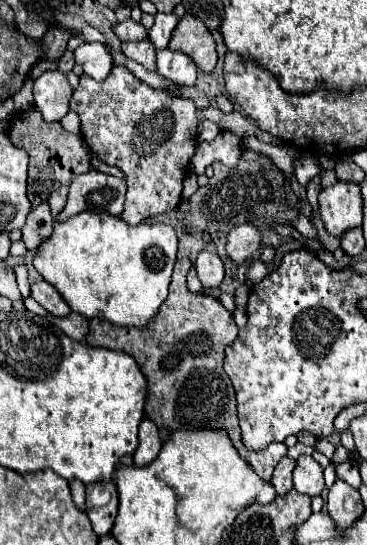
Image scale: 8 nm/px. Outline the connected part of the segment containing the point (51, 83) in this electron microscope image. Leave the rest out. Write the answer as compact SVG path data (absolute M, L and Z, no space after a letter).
M53 69L35 79L33 95L35 107L41 111L45 121L61 121L69 111L69 99L73 95L73 89L67 81L67 75L59 69Z

